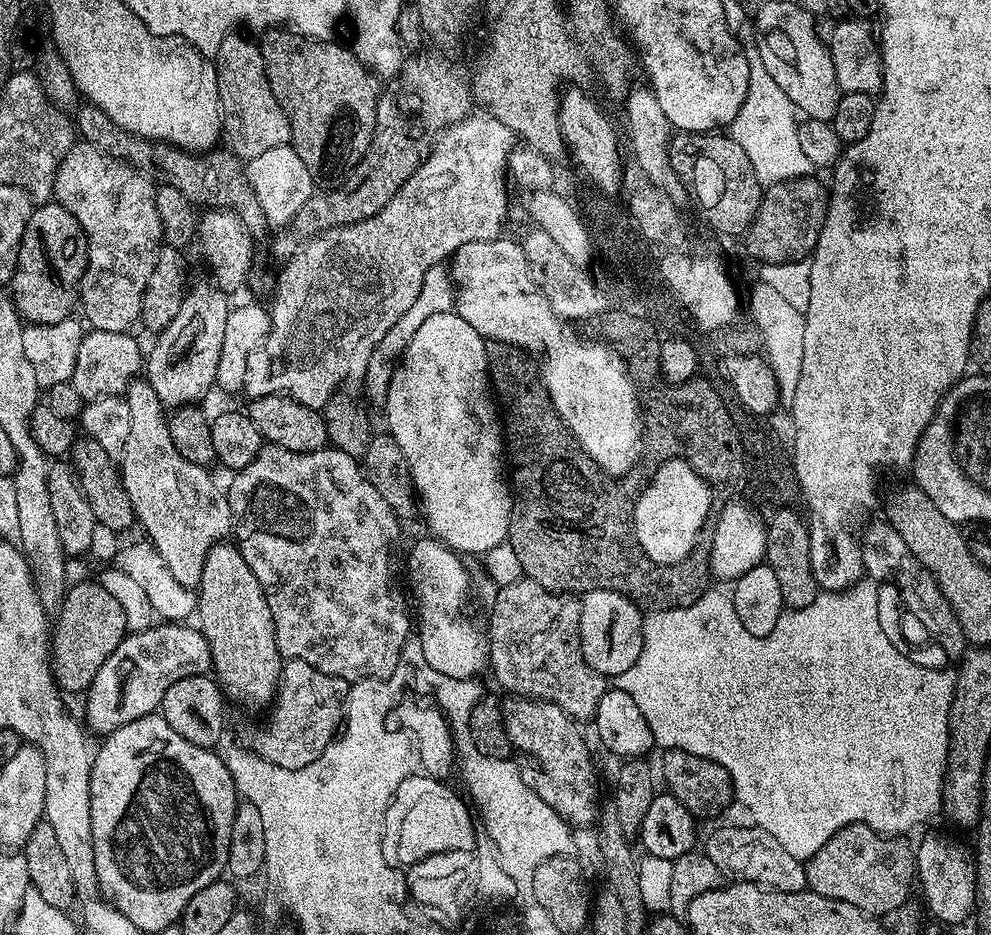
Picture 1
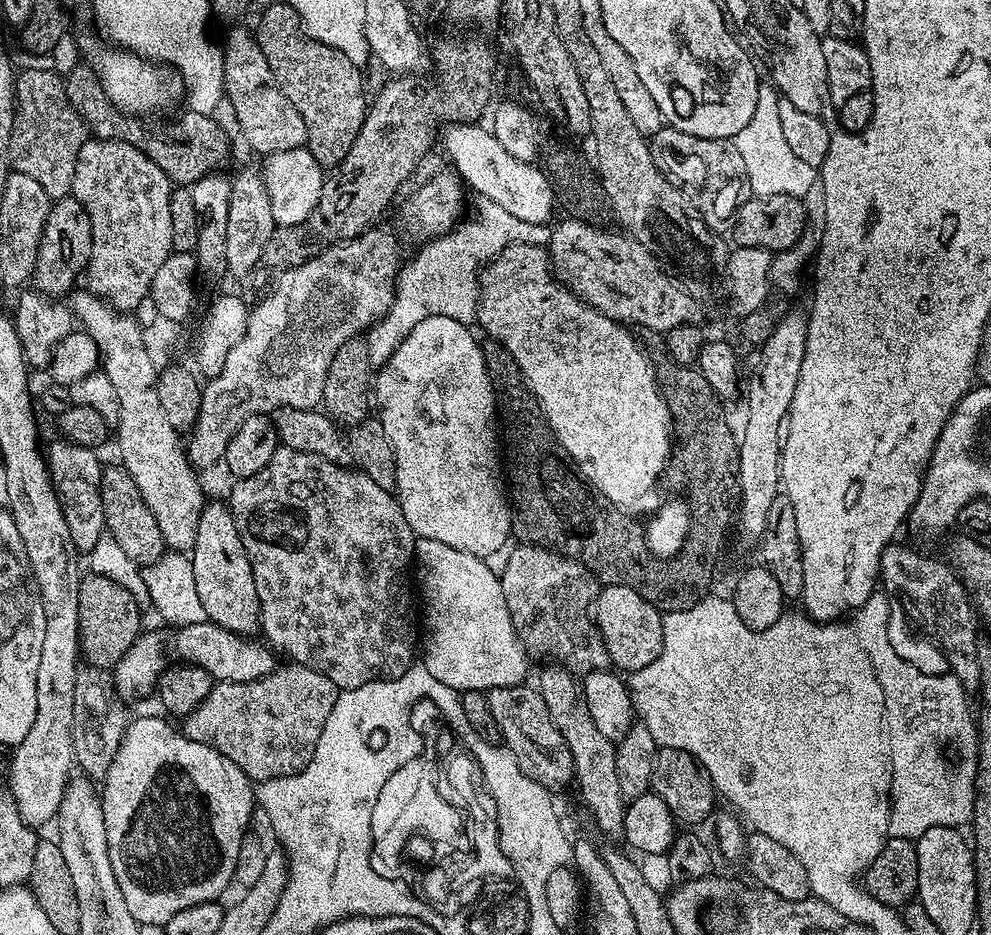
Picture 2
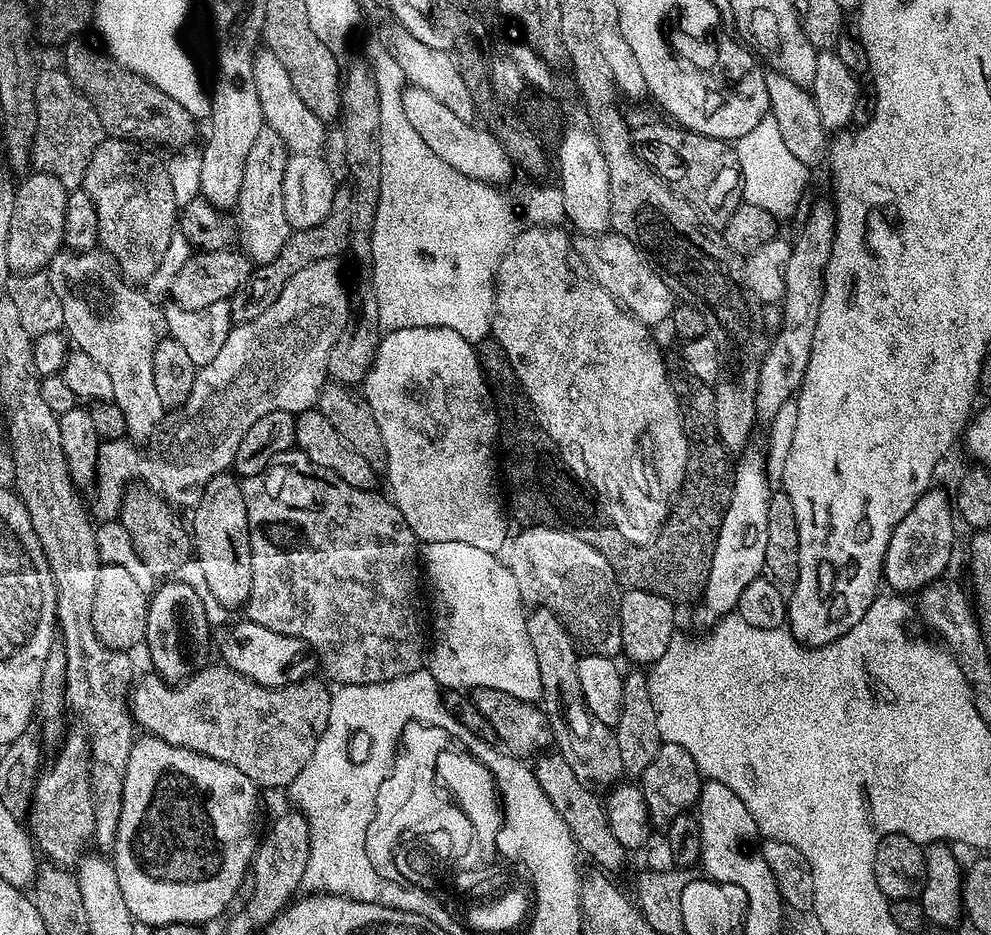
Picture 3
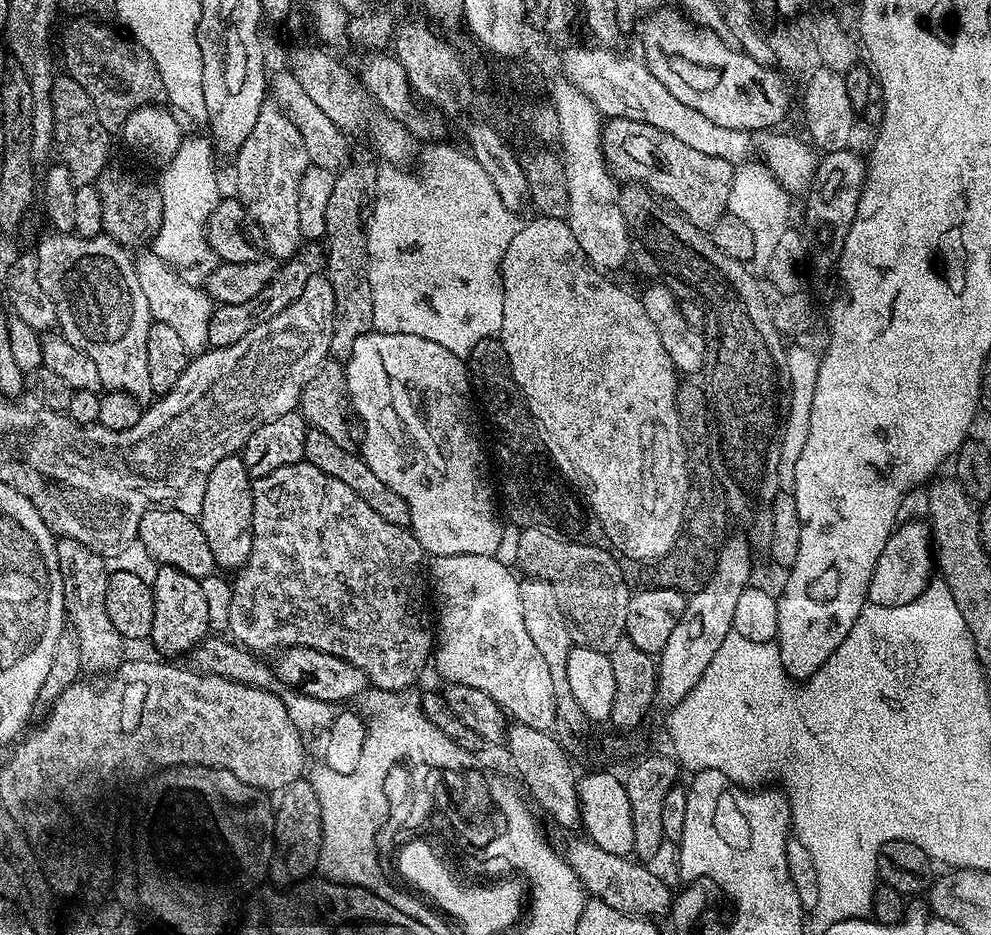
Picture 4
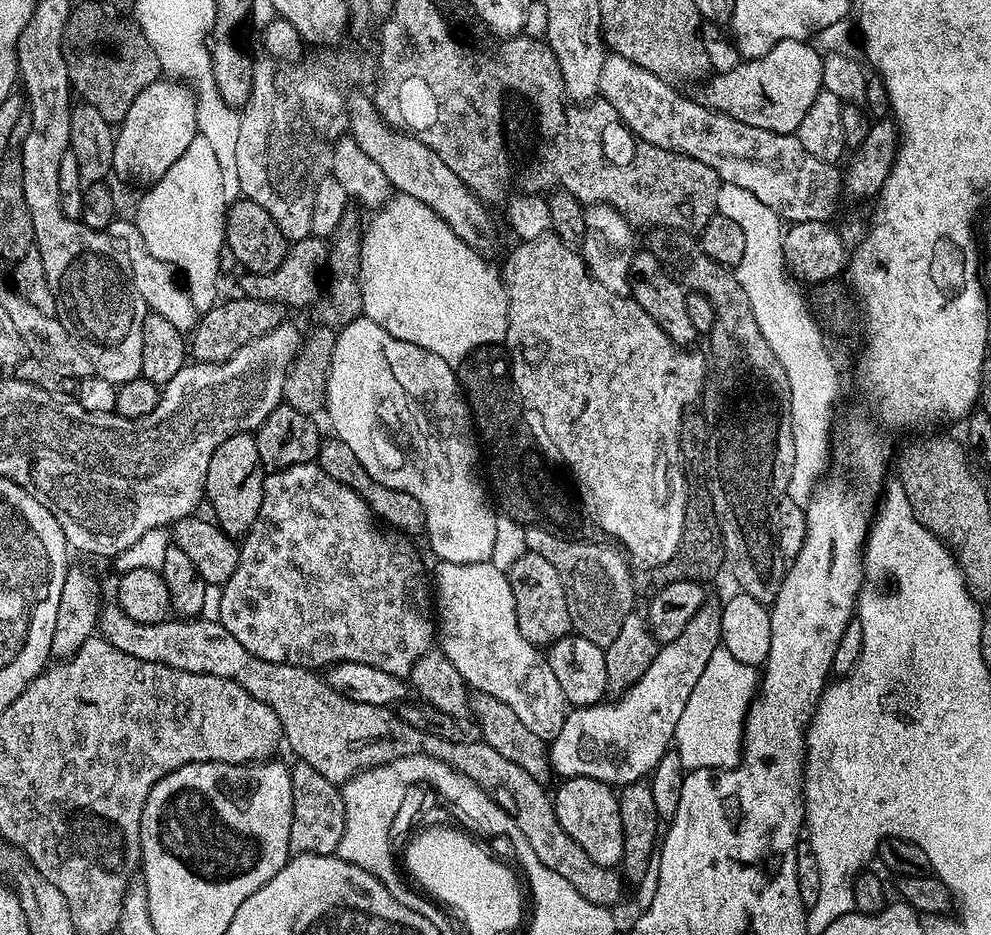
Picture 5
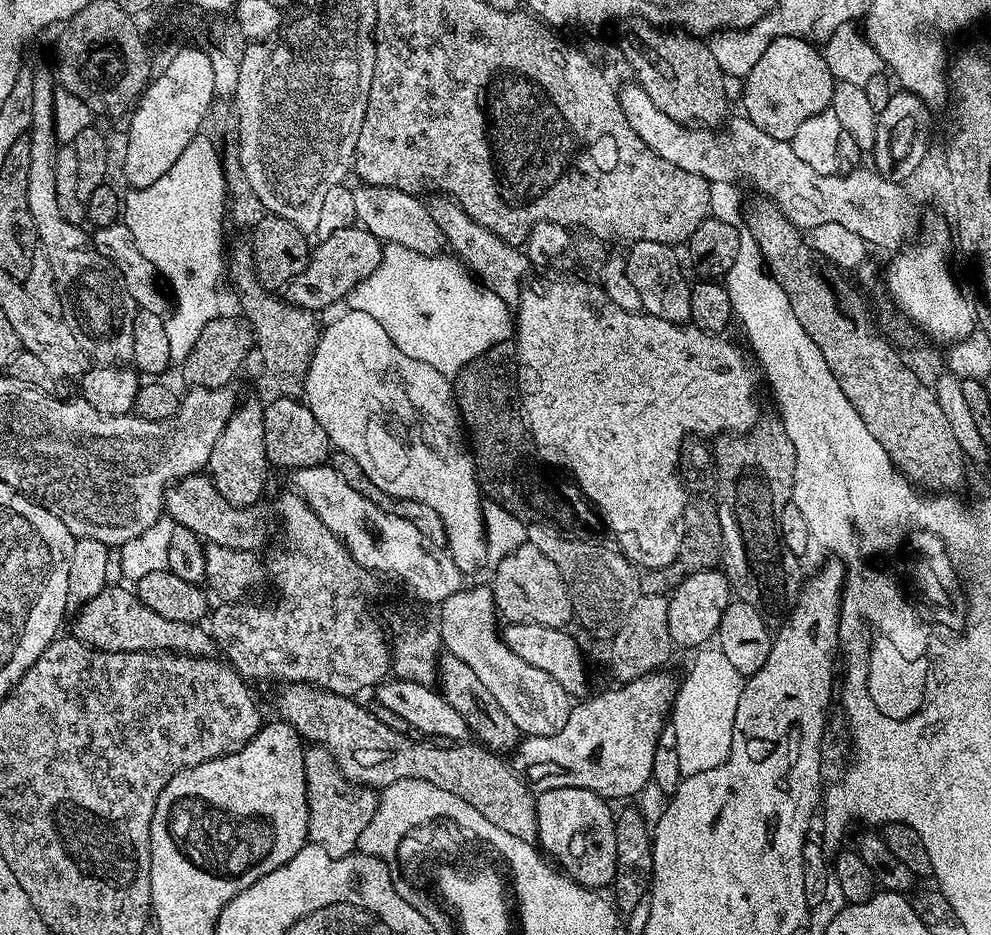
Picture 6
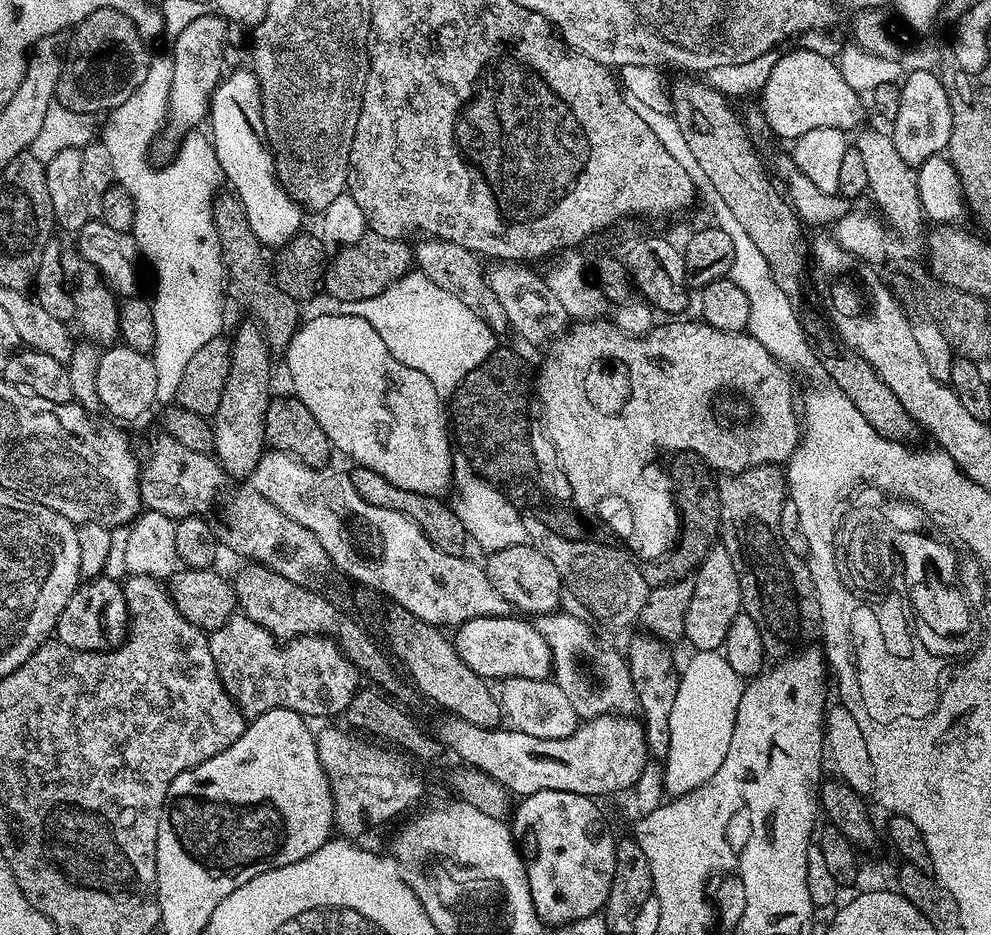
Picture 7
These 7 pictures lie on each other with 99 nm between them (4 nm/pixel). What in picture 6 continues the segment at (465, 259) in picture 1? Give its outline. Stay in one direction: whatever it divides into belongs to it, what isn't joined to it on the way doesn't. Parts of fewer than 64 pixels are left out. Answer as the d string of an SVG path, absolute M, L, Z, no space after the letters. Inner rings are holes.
M552 279L556 280L548 280L545 284L536 284L533 288L531 288L531 286L525 287L520 293L519 304L515 305L514 308L514 343L516 346L516 359L518 361L516 366L517 380L522 390L524 409L530 413L530 430L539 440L546 442L548 448L562 450L562 454L569 460L571 468L576 468L578 483L584 484L584 489L586 489L585 498L587 498L589 504L600 507L603 515L609 516L610 530L616 532L619 543L622 545L623 551L626 553L628 559L644 570L661 568L670 562L674 562L679 552L682 533L682 525L678 522L680 516L680 488L676 488L676 476L672 476L672 460L676 460L676 440L680 440L680 432L685 432L688 428L696 428L696 432L701 432L701 430L703 432L716 432L716 428L729 428L730 426L731 428L748 428L748 424L755 424L758 413L756 412L756 402L753 400L752 371L749 371L748 366L744 360L741 359L740 353L733 351L733 349L729 347L726 347L726 352L722 352L722 358L726 358L726 366L722 366L722 370L716 370L716 374L714 374L714 370L712 370L712 374L710 374L708 370L696 368L696 364L694 364L694 360L692 360L692 354L694 354L694 344L698 342L698 346L700 346L700 340L706 340L706 332L702 331L702 329L693 326L691 323L675 324L674 322L666 322L666 318L654 318L643 310L639 312L627 312L626 310L622 310L622 306L614 306L614 302L610 302L610 298L606 295L604 289L600 287L599 283L592 282L592 284L587 284L584 280Z

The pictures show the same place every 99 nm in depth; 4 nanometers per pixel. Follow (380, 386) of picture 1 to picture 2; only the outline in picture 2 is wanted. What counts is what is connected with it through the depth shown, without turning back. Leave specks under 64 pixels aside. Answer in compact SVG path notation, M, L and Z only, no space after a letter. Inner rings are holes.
M481 199L480 205L476 208L476 217L473 220L465 219L463 222L457 223L456 227L452 231L447 232L444 236L435 237L427 242L419 245L420 249L412 256L412 261L405 263L401 267L396 278L396 293L392 299L392 305L388 313L379 320L377 324L373 324L366 333L366 343L368 346L368 357L372 363L373 369L379 370L390 358L390 354L399 346L399 344L406 338L406 334L410 334L410 330L414 330L414 326L418 326L418 322L422 322L426 318L431 316L441 316L442 318L454 318L458 322L462 322L466 325L471 325L476 320L476 306L480 303L480 277L478 273L483 269L484 265L488 263L499 254L502 249L507 248L509 244L518 244L521 242L547 242L552 237L552 228L548 224L535 224L534 222L522 222L522 218L514 218L514 214L508 213L506 210L502 210L502 206L494 206L494 202Z

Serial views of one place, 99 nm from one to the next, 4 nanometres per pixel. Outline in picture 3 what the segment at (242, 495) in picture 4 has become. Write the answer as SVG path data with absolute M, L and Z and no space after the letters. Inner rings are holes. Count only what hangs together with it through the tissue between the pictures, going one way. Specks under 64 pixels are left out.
M228 472L210 478L190 521L194 560L200 564L205 579L203 587L209 597L229 610L243 609L247 605L252 585L250 526L246 518L246 498L242 498L240 485L241 481Z

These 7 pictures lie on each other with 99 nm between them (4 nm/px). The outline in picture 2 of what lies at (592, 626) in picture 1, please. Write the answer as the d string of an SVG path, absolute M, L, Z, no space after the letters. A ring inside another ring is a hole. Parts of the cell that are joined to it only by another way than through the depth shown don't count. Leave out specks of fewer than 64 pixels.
M629 587L608 589L600 600L600 622L604 627L604 631L601 632L602 642L608 652L608 660L616 663L615 667L624 674L631 674L650 666L650 662L654 662L654 658L662 654L664 617L658 609L653 611L644 602L641 594L634 594Z

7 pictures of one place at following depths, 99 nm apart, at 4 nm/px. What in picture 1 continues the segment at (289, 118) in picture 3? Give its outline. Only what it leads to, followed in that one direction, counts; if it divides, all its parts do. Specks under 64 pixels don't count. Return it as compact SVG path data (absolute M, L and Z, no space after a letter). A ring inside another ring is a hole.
M233 30L226 38L222 38L222 46L216 51L214 65L218 74L217 88L226 98L222 105L222 128L226 133L227 147L241 161L247 162L258 158L258 154L266 150L274 150L274 146L289 143L292 131L282 106L278 106L270 90L259 47L240 34Z

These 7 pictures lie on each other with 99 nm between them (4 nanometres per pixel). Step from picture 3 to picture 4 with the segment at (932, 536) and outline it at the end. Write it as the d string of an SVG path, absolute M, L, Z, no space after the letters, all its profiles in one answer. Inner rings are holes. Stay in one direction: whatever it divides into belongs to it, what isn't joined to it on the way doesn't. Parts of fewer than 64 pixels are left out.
M923 519L921 520L912 520L909 524L901 523L893 531L892 536L886 542L886 546L882 546L882 554L878 554L874 574L870 574L870 586L866 597L869 605L876 608L906 606L910 602L914 602L914 598L921 596L924 587L933 579L932 529Z

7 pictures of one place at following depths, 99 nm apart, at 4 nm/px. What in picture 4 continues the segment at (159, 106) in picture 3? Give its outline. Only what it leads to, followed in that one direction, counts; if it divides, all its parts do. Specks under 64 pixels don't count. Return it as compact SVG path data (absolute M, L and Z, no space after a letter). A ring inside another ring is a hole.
M76 18L71 23L64 32L63 71L90 94L102 126L110 134L119 133L129 114L155 105L159 101L156 99L164 96L162 74L158 74L158 66L154 66L154 58L150 58L146 49L123 31L115 32L108 28L112 26L95 18Z

